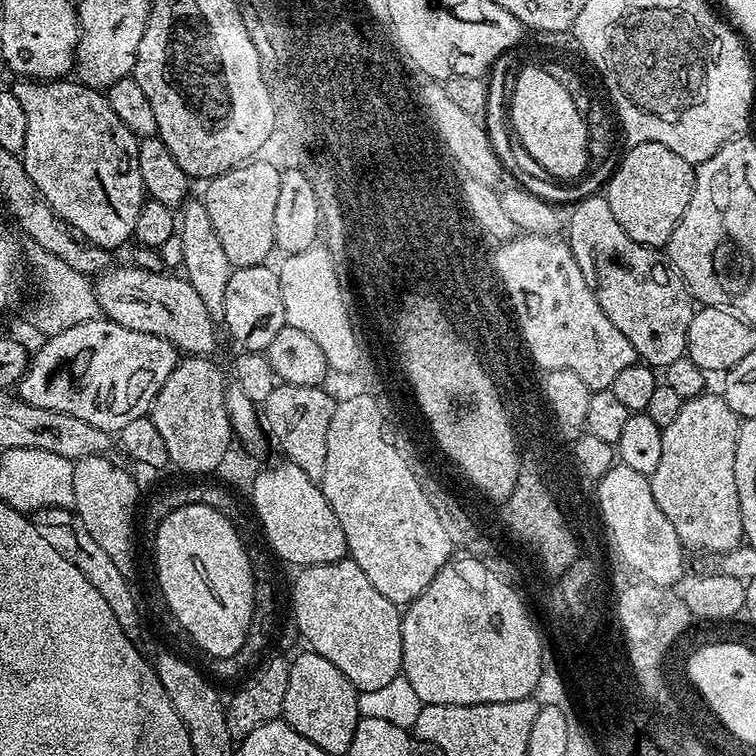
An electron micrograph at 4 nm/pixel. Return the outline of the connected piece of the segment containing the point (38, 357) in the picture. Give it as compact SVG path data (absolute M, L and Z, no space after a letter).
M107 318L70 326L43 343L19 380L20 399L30 406L74 414L109 434L119 434L133 418L149 415L162 382L170 378L178 363L178 350L166 338L118 326Z

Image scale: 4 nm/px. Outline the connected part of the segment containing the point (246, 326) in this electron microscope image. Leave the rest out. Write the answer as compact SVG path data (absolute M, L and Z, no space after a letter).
M267 263L237 268L231 274L226 285L225 316L223 327L228 327L237 349L246 352L264 352L274 342L274 334L282 330L284 311L282 310L282 286L280 274L275 267L268 268Z

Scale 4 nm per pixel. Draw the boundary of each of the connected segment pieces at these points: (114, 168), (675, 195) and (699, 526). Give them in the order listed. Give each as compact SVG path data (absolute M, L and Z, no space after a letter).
M20 78L15 82L17 84L11 85L10 91L14 94L14 98L18 98L18 103L21 104L22 110L26 113L26 126L28 127L26 130L26 146L22 153L25 172L29 175L30 181L33 182L37 190L41 192L42 198L52 208L53 214L60 220L64 220L76 236L100 248L115 250L114 248L118 247L119 244L124 244L127 240L131 241L133 239L134 222L138 222L138 214L142 210L146 199L146 193L142 186L142 174L138 174L138 146L140 140L120 121L118 114L114 114L114 110L110 110L108 97L101 89L91 88L72 78L58 80Z
M642 142L631 145L626 158L615 165L613 178L606 183L606 199L618 226L634 242L660 250L674 234L682 214L686 214L695 181L696 168L686 158L678 158L670 146Z
M705 394L696 396L693 400L685 400L674 422L663 428L662 459L658 461L658 470L654 470L650 477L652 493L662 514L670 518L670 526L678 530L678 538L685 549L697 548L700 554L719 554L740 547L744 540L738 482L734 482L734 454L741 423L741 417L734 410L730 410L723 395Z

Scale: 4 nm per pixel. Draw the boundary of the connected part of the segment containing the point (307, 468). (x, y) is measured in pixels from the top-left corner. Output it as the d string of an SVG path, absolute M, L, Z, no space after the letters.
M277 383L274 390L266 397L262 406L262 423L267 435L280 447L280 456L290 461L302 474L306 474L311 480L319 482L326 470L326 434L330 430L330 418L334 418L334 410L337 401L320 386L294 386L293 384Z

